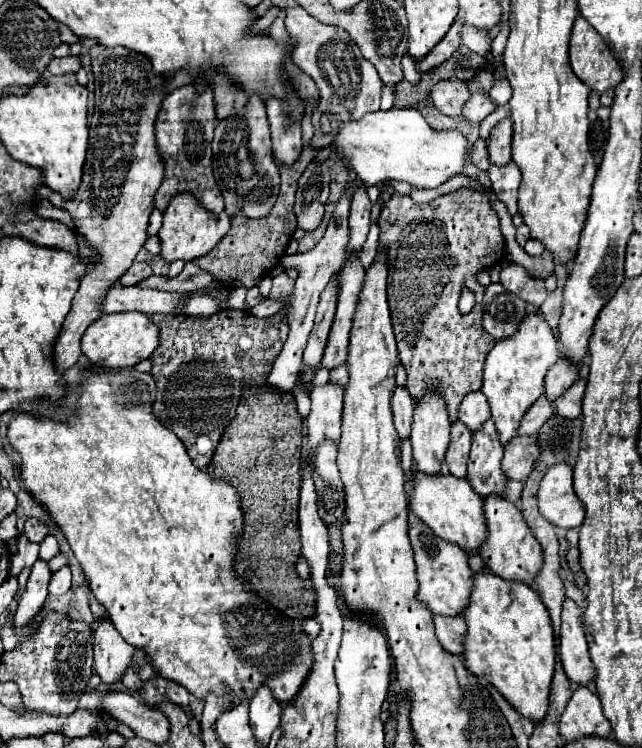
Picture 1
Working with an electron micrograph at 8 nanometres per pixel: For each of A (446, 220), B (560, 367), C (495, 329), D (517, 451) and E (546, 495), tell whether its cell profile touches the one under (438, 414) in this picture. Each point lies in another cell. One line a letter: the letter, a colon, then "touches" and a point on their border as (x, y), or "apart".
A: touches (442, 400)
B: apart
C: apart
D: apart
E: apart

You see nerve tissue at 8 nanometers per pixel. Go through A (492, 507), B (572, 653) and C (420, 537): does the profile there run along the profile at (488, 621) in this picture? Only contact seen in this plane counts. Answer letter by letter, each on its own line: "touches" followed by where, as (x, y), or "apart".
A: touches (508, 579)
B: touches (556, 650)
C: touches (470, 594)

